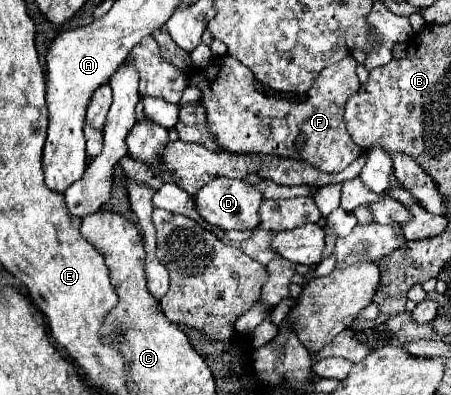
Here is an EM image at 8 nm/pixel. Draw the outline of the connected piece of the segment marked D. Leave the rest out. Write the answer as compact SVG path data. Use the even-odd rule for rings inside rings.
M214 178L208 184L204 184L200 192L194 196L196 212L208 224L220 226L222 230L254 230L260 224L258 218L260 202L262 202L262 194L252 184L236 178Z

